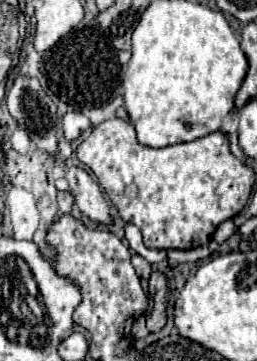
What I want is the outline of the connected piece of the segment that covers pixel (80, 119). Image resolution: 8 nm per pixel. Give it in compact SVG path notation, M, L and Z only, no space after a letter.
M68 112L64 116L64 136L66 136L66 140L80 138L90 126L92 126L90 120L80 112Z

